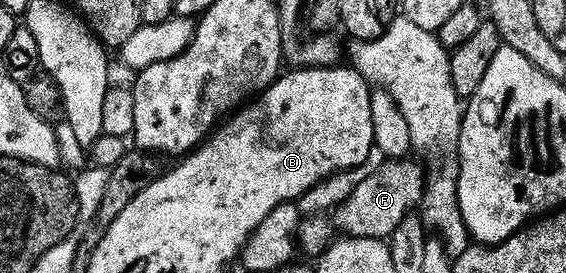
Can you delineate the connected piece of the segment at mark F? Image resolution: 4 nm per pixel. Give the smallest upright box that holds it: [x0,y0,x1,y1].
[334,159,427,241]

